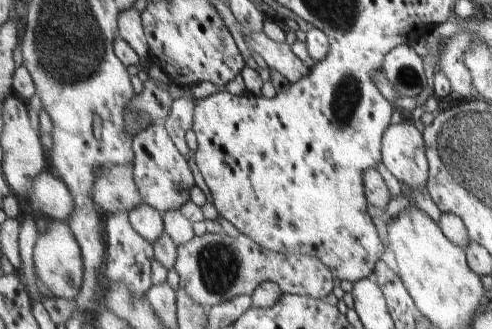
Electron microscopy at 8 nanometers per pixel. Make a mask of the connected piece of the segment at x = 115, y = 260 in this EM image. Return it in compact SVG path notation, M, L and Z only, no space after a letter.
M127 211L111 213L105 222L106 257L105 275L113 282L125 282L132 294L145 295L154 285L151 281L151 261L155 255L154 245L137 233L129 223Z

